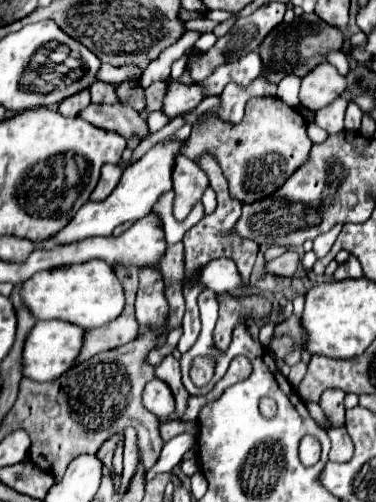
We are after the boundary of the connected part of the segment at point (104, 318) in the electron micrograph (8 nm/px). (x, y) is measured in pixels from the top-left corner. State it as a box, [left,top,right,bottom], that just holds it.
[22,260,124,330]

